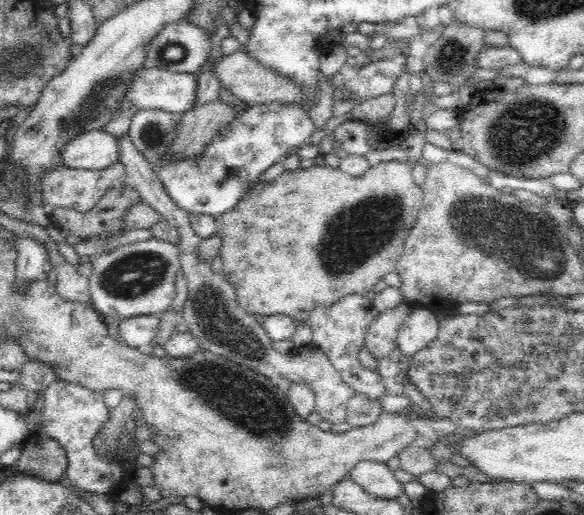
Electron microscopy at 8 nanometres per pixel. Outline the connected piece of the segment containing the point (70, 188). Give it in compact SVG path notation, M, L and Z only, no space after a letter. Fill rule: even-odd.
M118 160L106 168L100 170L71 169L64 165L54 166L46 170L40 178L40 195L42 195L42 206L51 212L56 208L65 210L76 210L77 212L92 211L100 197L109 189L120 183L125 174L124 165Z

